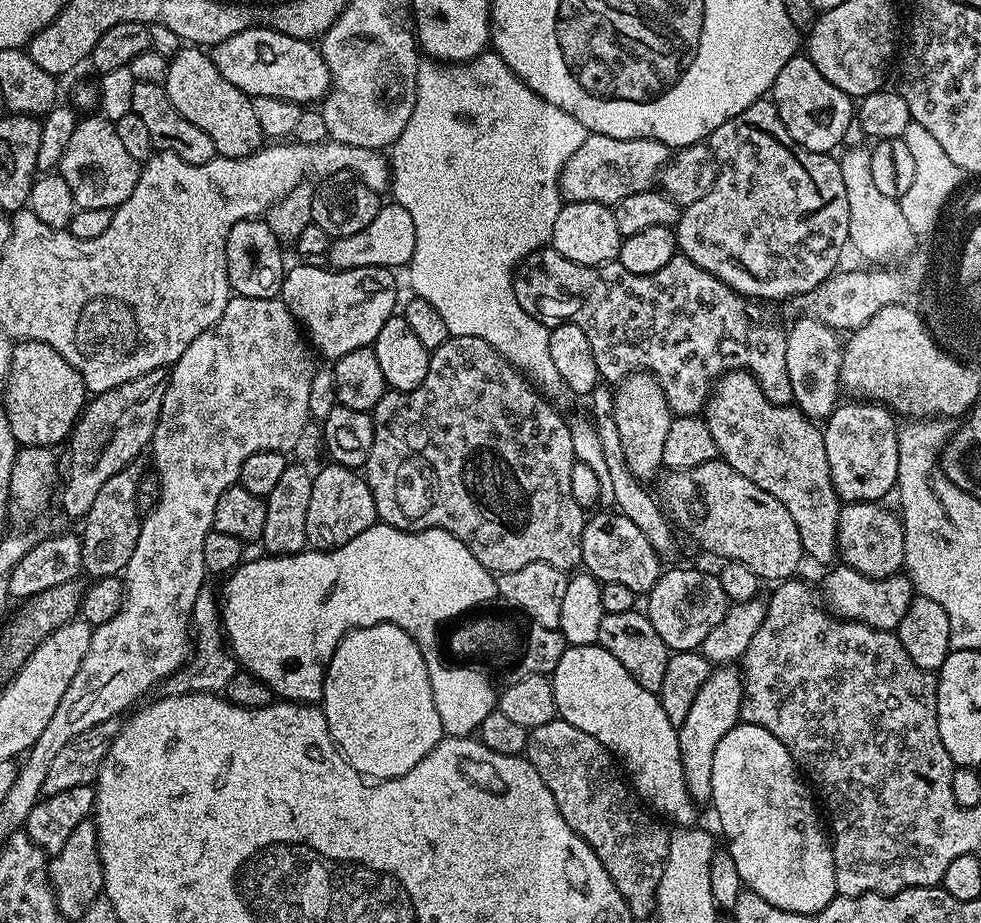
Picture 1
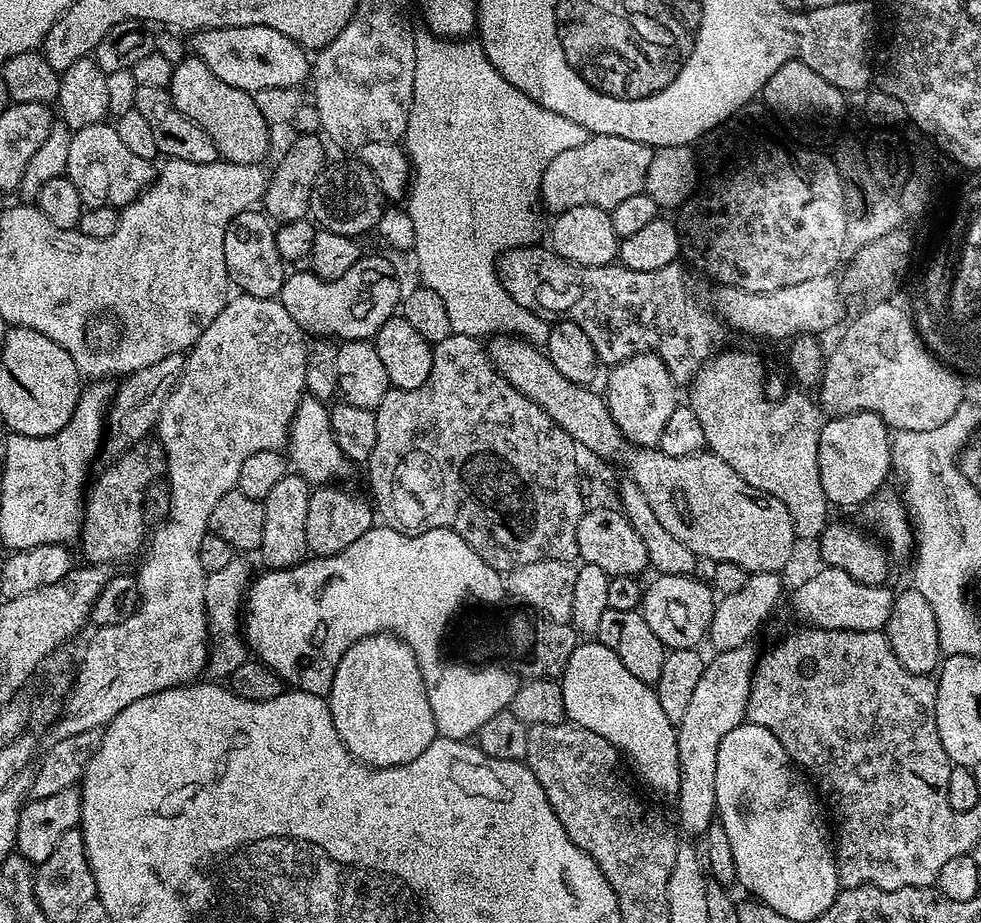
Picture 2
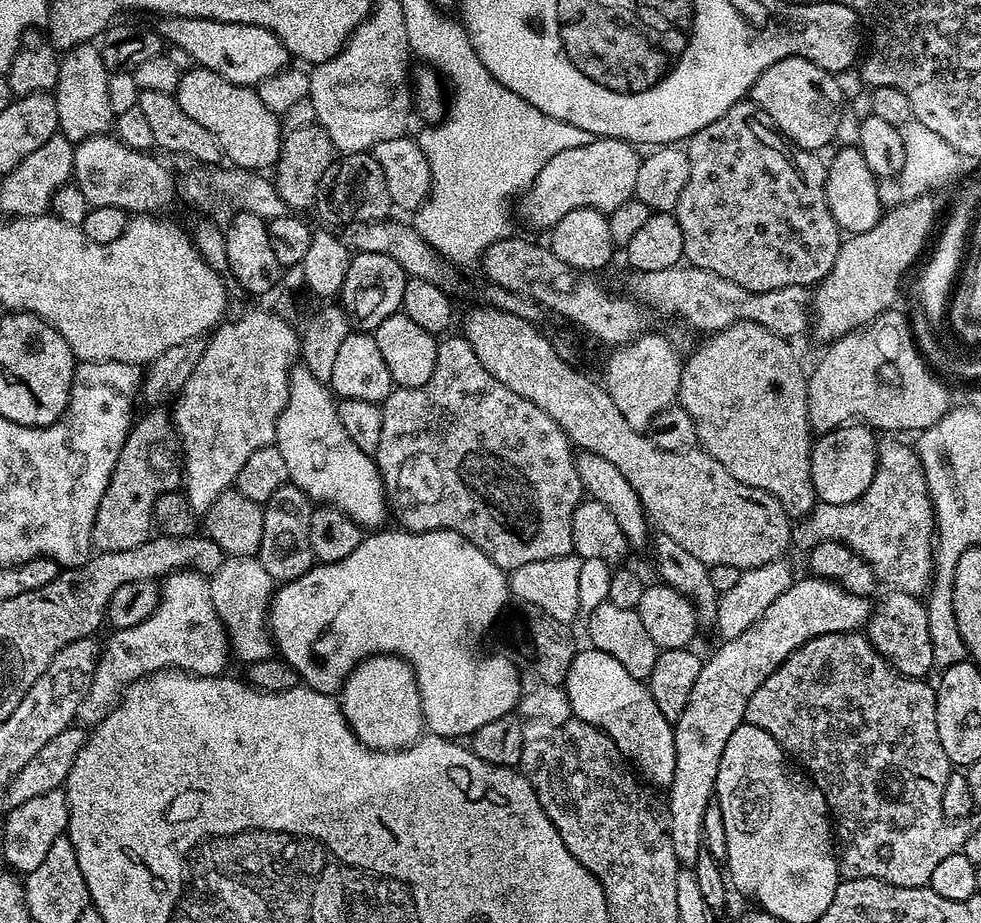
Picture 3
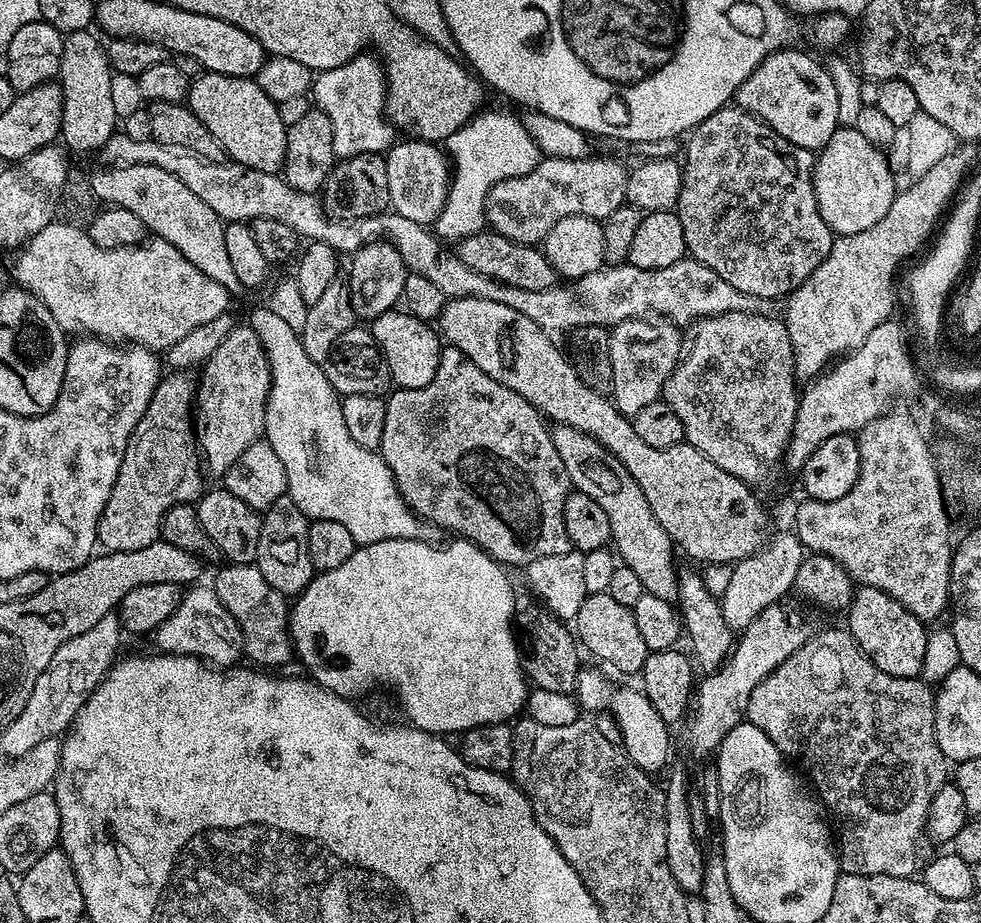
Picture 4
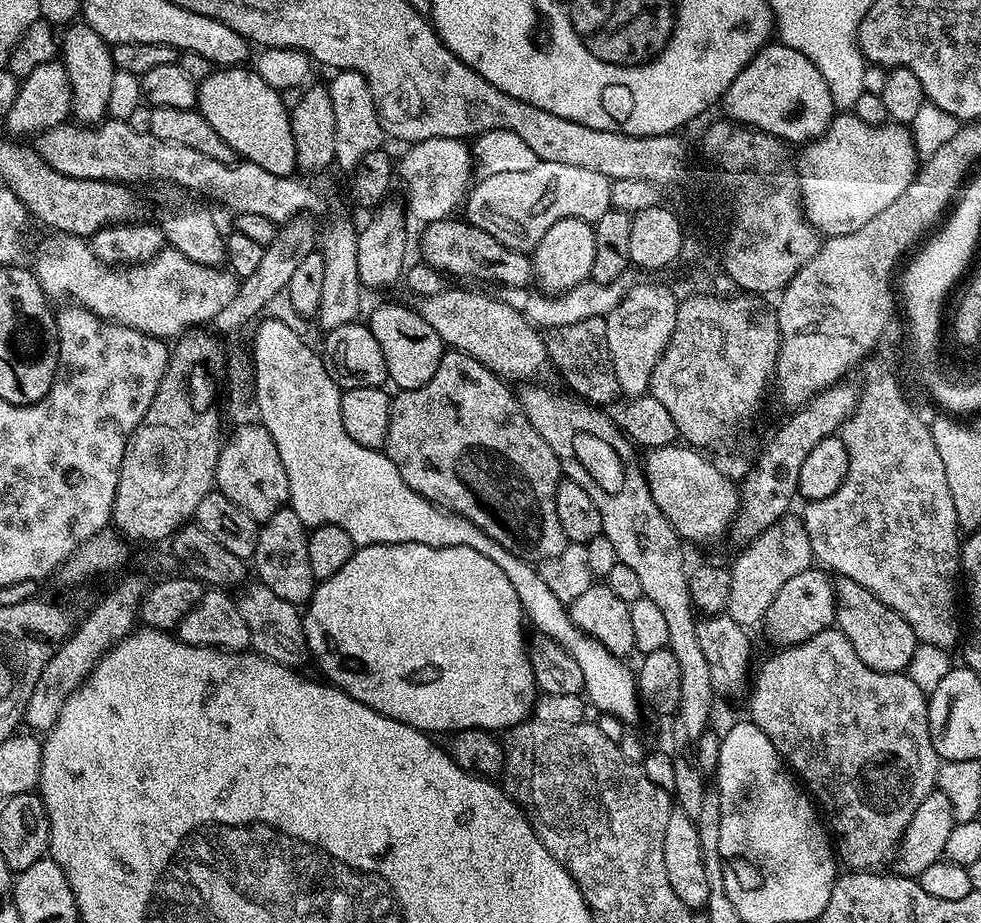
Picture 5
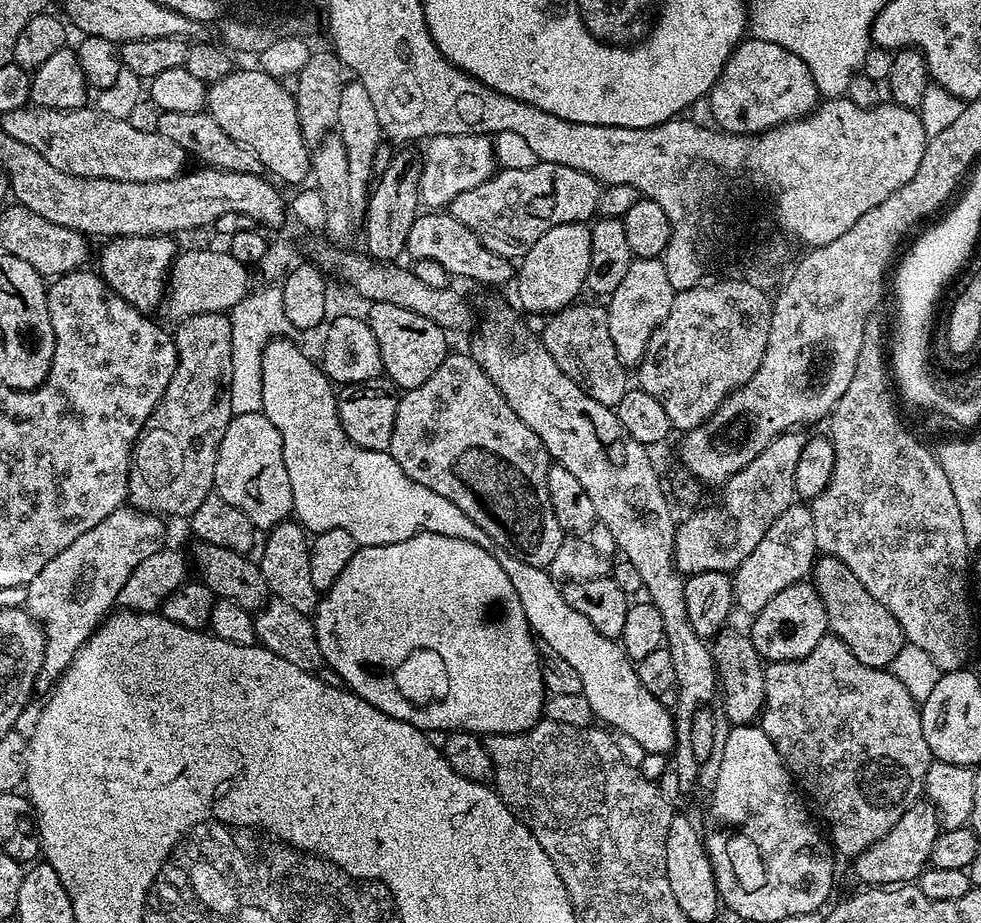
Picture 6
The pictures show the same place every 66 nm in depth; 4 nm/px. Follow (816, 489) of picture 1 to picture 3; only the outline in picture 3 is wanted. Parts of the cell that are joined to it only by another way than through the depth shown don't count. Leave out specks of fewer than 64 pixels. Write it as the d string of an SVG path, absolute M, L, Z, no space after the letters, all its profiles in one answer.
M738 322L734 326L726 326L721 332L705 335L701 340L704 341L693 350L692 357L689 360L687 357L683 361L678 393L680 407L686 410L686 414L690 414L690 418L694 418L699 447L703 451L709 452L718 462L722 462L722 466L726 466L726 470L730 470L730 474L734 474L734 478L738 478L738 482L746 482L746 486L766 490L771 496L778 498L780 505L788 511L789 517L803 518L807 516L818 503L816 491L810 482L810 458L808 457L812 452L814 433L808 417L808 377L805 369L800 369L800 360L796 357L795 350L788 345L791 343L785 337L766 330L764 326L758 326L756 322Z

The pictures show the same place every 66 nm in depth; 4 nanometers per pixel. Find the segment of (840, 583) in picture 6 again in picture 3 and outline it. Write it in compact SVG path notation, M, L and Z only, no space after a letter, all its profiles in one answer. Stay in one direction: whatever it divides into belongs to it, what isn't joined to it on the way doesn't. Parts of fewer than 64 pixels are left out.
M895 590L875 601L872 615L868 618L866 635L874 650L894 670L903 676L927 677L934 668L934 646L930 646L930 622L928 606L921 597Z

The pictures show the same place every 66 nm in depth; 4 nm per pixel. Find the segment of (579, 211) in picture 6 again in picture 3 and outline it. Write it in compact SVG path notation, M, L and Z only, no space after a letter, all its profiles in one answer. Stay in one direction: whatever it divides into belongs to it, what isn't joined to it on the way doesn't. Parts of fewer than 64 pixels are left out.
M592 138L589 139L586 146L581 148L571 148L570 150L562 150L562 154L554 154L554 158L550 158L550 162L546 162L546 166L542 166L542 170L538 174L538 178L534 178L534 182L522 193L519 197L520 216L518 212L518 220L524 224L529 224L532 228L544 228L544 230L551 230L558 222L562 222L562 218L566 218L566 214L570 214L570 210L582 210L583 208L596 208L602 213L613 212L618 206L622 206L622 202L633 199L636 194L636 183L638 182L638 166L642 159L641 153L636 153L637 149L633 147L629 141L613 140L611 138Z

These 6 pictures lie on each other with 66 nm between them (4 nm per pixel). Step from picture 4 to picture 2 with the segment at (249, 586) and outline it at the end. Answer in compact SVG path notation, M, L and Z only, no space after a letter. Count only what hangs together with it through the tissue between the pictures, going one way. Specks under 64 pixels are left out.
M234 558L233 560L231 560L229 565L224 567L223 570L214 570L213 572L207 573L206 575L206 594L204 595L204 605L206 606L206 618L208 619L208 663L206 667L206 672L208 676L209 674L212 675L209 677L211 677L211 679L216 682L227 681L229 677L233 674L234 670L238 669L238 666L242 665L242 663L245 662L246 659L246 641L242 631L242 609L246 599L246 589L250 581L253 579L254 572L251 572L251 570L248 569L247 566L244 565L243 562L240 560L243 559Z

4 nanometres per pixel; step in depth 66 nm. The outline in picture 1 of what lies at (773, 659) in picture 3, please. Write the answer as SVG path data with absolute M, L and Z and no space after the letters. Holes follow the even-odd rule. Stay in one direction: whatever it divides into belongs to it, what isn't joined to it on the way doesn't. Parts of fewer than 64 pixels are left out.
M833 567L831 569L833 572L824 580L822 600L827 611L834 616L839 616L841 620L857 620L860 624L868 624L871 628L883 632L895 630L902 622L908 607L912 605L914 589L907 575L897 574L875 580L853 568L839 567ZM736 666L713 667L702 690L698 690L698 698L694 706L690 706L690 714L680 727L680 753L682 754L682 770L688 779L693 797L700 802L712 799L710 782L714 775L714 750L718 750L718 742L730 734L734 725L741 723L740 703L744 697L742 672Z

